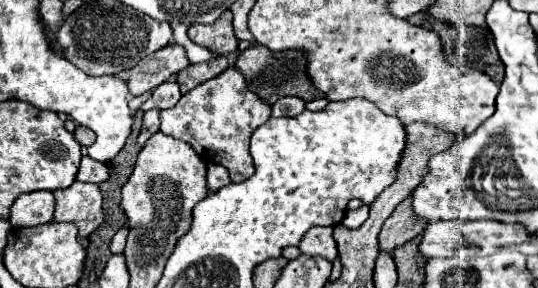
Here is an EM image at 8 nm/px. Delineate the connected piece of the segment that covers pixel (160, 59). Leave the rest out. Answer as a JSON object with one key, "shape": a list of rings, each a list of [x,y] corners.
{"shape":[[[168,44],[166,48],[150,54],[140,60],[134,68],[128,70],[128,90],[132,96],[140,96],[148,90],[154,90],[162,82],[166,82],[172,74],[178,74],[188,66],[188,58],[182,46]]]}

